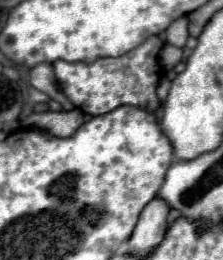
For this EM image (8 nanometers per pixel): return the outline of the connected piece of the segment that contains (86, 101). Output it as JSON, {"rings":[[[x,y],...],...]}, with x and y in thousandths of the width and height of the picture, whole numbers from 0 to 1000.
{"rings":[[[717,138],[664,146],[637,162],[637,177],[583,192],[583,208],[547,208],[529,223],[439,223],[422,238],[242,238],[242,285],[269,323],[269,346],[296,362],[296,377],[323,377],[323,400],[404,438],[448,446],[475,431],[502,431],[529,408],[619,408],[655,431],[700,431],[717,408],[717,385],[700,369],[700,331],[717,308],[717,246],[709,246],[709,200],[735,177]]]}

